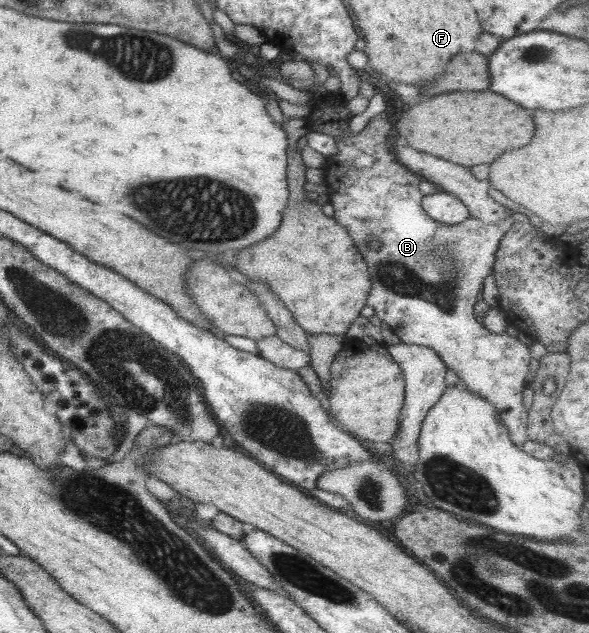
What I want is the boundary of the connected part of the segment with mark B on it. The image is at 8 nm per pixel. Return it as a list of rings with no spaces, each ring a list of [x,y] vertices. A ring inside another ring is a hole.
[[[336,96],[334,99],[326,97],[322,101],[321,115],[317,119],[307,120],[307,129],[330,135],[334,139],[336,153],[324,161],[322,181],[328,192],[324,200],[332,205],[334,221],[346,229],[368,269],[370,291],[366,295],[365,307],[372,308],[373,315],[386,323],[400,342],[433,349],[445,367],[456,373],[459,383],[495,407],[500,421],[509,431],[510,441],[522,450],[523,443],[528,439],[527,409],[522,406],[524,386],[529,379],[528,347],[508,334],[490,333],[482,324],[478,324],[473,315],[474,305],[480,300],[482,282],[492,270],[496,249],[504,234],[498,229],[498,225],[484,223],[473,217],[454,225],[430,219],[421,206],[423,195],[418,190],[418,183],[422,178],[398,163],[391,148],[395,131],[386,118],[386,112],[372,116],[366,126],[356,134],[348,133],[351,116],[346,102],[336,99]],[[371,237],[378,239],[380,243],[375,252],[368,247]]]

